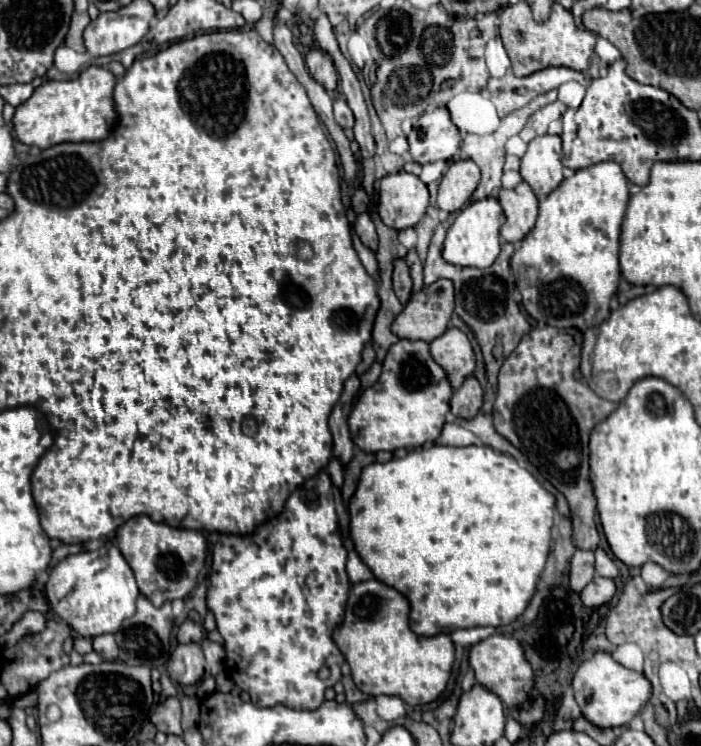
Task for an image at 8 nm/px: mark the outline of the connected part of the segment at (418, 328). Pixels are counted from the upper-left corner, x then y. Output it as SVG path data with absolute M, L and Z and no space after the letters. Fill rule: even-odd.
M445 278L439 280L439 282L433 282L431 286L425 286L423 290L411 294L407 306L403 308L403 312L393 322L393 334L399 336L399 338L407 338L407 340L433 342L435 338L439 338L447 330L453 308L455 308L453 282L445 280Z

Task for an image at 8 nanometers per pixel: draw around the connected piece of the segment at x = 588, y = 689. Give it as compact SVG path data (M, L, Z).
M597 652L577 668L573 676L573 692L583 716L589 722L599 728L615 728L627 726L641 706L651 698L651 682L645 678L645 674L615 662L607 652Z

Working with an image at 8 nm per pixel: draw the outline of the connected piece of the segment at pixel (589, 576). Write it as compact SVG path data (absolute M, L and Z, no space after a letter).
M577 550L571 558L569 582L575 592L581 592L595 576L595 556L589 550Z

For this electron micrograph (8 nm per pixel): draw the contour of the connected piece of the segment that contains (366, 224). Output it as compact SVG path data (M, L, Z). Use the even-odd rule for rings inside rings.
M363 212L363 214L357 216L357 220L355 220L355 232L359 234L361 242L367 248L371 248L373 252L377 250L377 232L375 232L375 226L373 226L373 222L371 222L371 218L369 218L367 212Z

